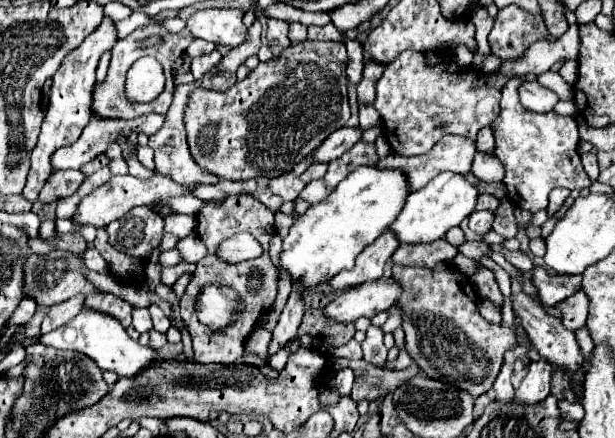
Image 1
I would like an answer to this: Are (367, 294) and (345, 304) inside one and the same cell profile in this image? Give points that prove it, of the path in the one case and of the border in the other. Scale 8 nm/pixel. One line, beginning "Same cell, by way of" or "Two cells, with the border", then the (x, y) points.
Same cell, by way of (356, 302)

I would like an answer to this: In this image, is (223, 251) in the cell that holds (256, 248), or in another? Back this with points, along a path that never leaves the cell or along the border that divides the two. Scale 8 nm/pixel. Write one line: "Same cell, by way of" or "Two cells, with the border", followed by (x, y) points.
Same cell, by way of (239, 245)

